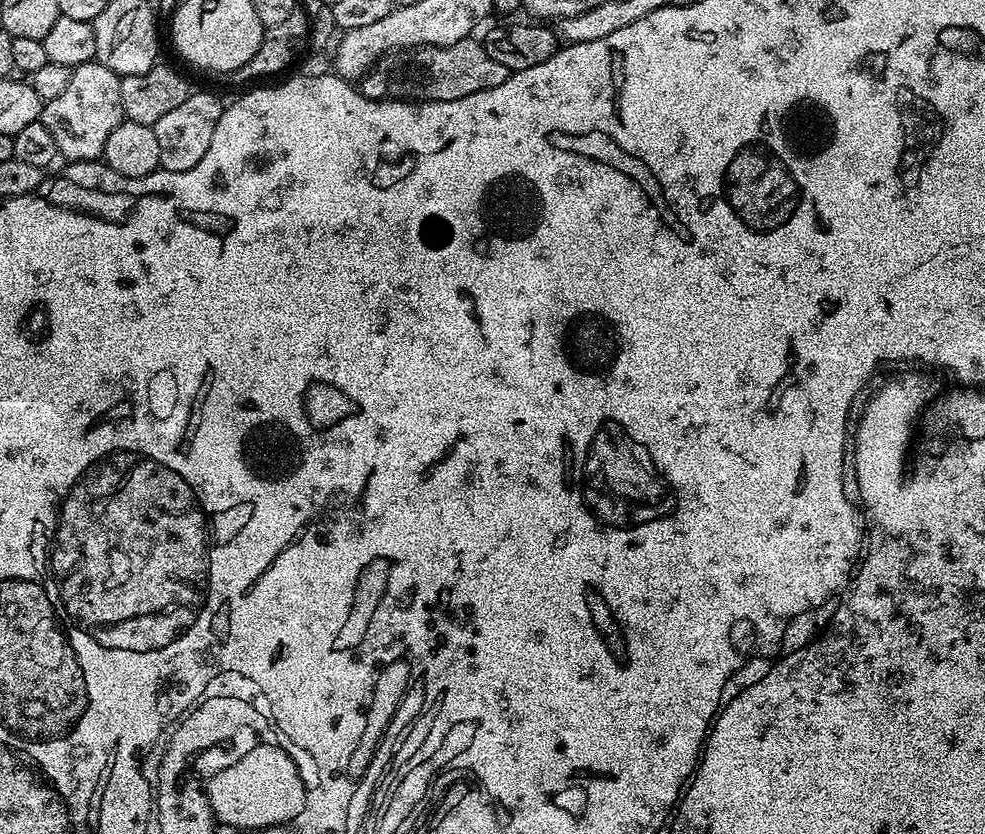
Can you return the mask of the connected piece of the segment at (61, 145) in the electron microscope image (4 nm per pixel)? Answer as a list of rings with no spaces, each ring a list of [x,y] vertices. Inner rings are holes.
[[[96,59],[91,60],[72,69],[70,86],[66,86],[58,98],[45,103],[39,121],[46,126],[57,153],[65,161],[99,161],[103,157],[110,130],[114,130],[114,126],[118,126],[124,119],[122,97],[118,91],[120,78],[114,70],[102,66]]]

